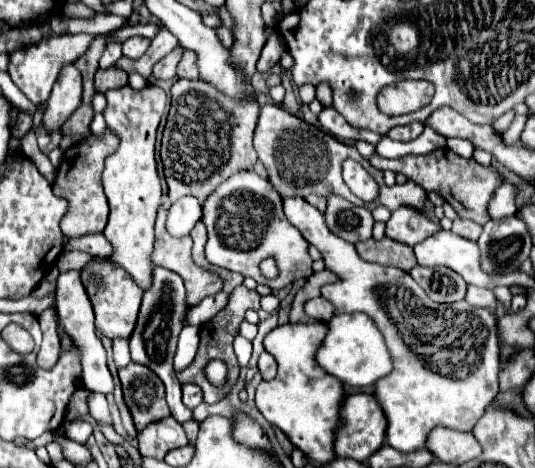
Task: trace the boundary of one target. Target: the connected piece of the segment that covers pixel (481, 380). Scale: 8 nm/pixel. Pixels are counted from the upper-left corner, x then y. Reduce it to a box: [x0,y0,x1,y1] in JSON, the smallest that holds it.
[283,198,501,452]

